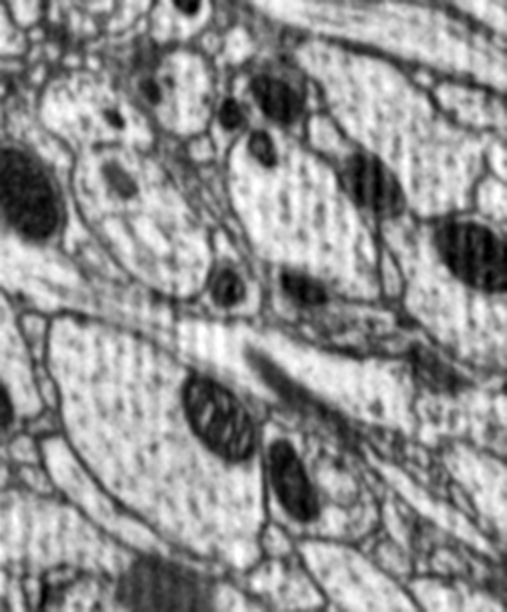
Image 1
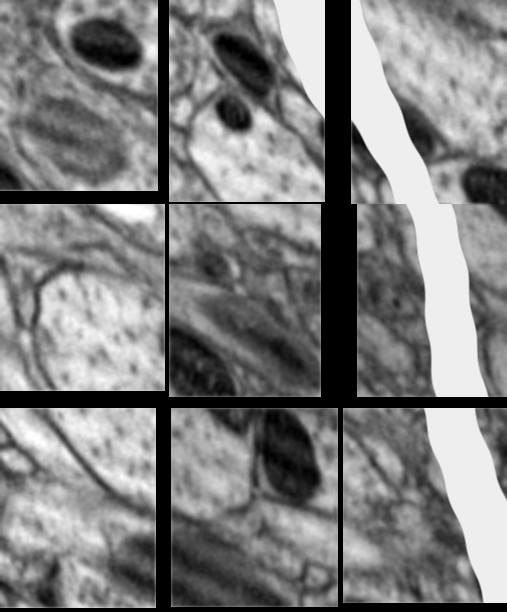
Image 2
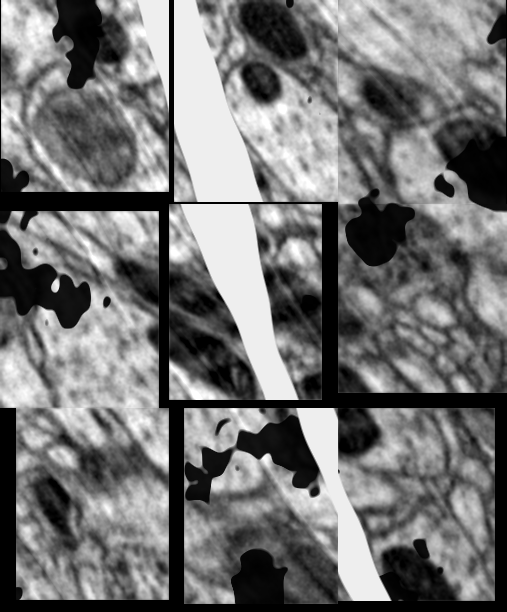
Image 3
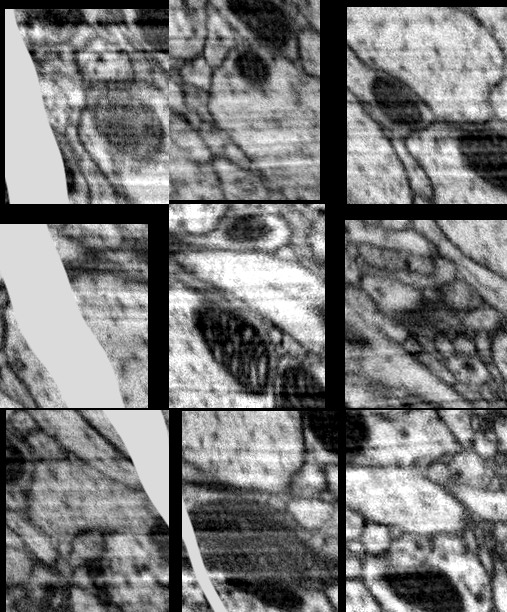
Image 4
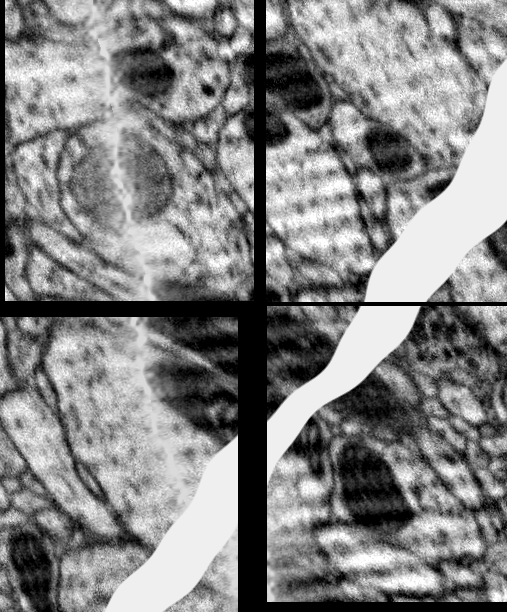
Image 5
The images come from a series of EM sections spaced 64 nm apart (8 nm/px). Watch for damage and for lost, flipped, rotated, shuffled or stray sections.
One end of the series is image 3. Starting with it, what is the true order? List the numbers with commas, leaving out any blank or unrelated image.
3, 5, 2, 4, 1

